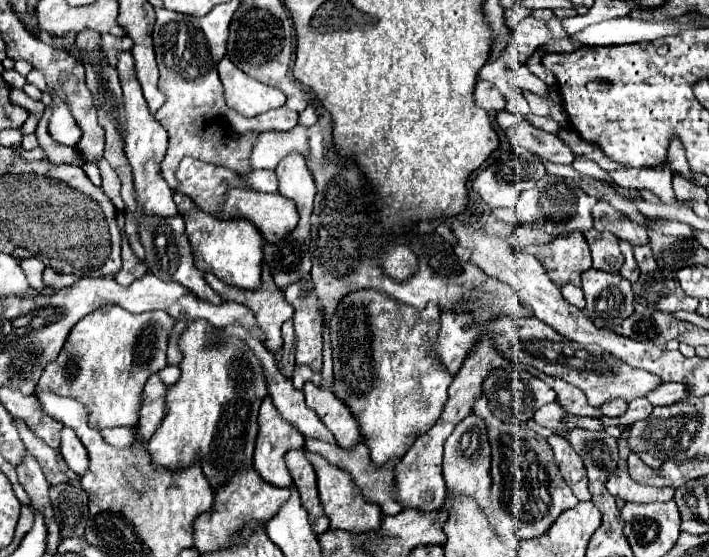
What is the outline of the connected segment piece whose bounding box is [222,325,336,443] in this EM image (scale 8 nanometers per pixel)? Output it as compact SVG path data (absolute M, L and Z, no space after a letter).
M232 325L232 327L224 327L222 329L222 333L224 335L234 335L234 337L242 337L246 343L248 343L248 347L258 355L258 359L262 361L262 367L264 367L264 375L266 375L266 381L268 381L268 395L272 397L272 401L274 401L274 405L276 405L276 409L280 411L280 415L288 421L288 423L292 423L306 439L320 439L320 441L326 441L326 443L336 443L336 439L332 437L332 433L326 429L326 425L318 419L318 415L316 415L316 411L312 411L310 407L306 407L306 401L304 401L304 393L302 391L298 391L298 389L294 389L292 387L292 381L288 381L280 371L278 371L278 367L276 367L276 361L274 361L274 355L260 343L260 341L256 341L254 337L250 337L248 333L246 333L246 329L242 329L240 325Z

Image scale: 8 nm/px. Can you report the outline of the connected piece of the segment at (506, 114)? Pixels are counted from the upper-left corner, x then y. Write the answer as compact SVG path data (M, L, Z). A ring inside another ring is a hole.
M502 109L502 111L498 111L498 115L496 115L496 121L498 121L498 125L502 127L502 129L510 129L510 125L516 125L518 123L518 115L514 115L514 113L510 113L508 109Z

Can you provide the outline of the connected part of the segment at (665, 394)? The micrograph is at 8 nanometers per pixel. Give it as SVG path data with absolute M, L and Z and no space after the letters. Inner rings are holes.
M666 383L666 385L660 385L654 391L650 391L646 395L646 399L656 407L656 405L670 405L674 401L682 401L682 399L686 399L686 395L688 395L688 391L684 385Z

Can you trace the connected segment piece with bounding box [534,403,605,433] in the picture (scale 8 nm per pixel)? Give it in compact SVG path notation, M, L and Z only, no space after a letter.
M550 403L550 405L544 405L542 409L538 409L538 413L534 415L534 421L542 427L548 427L552 431L562 431L562 433L570 431L574 427L582 427L582 429L590 431L605 429L603 423L600 423L600 419L570 415L558 403Z

